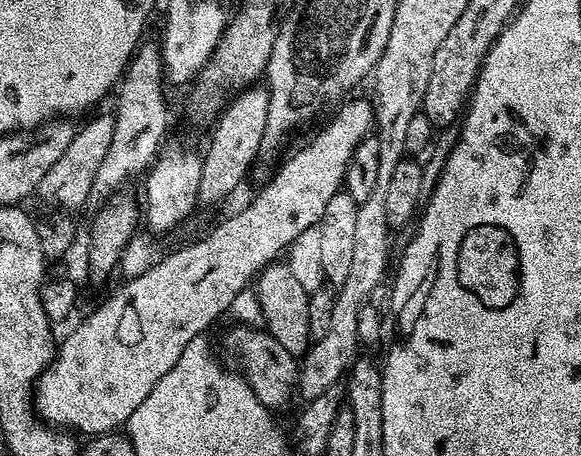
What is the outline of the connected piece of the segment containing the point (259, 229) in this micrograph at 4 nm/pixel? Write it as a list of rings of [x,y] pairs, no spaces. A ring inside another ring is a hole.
[[[366,99],[348,102],[303,149],[296,150],[275,171],[274,178],[239,213],[224,218],[207,237],[167,257],[165,254],[144,275],[123,280],[123,285],[99,309],[92,310],[63,341],[61,338],[54,360],[38,376],[34,390],[34,408],[39,418],[51,427],[79,434],[113,434],[121,430],[132,411],[148,399],[148,391],[178,365],[184,347],[203,336],[221,313],[229,314],[236,295],[247,292],[246,284],[249,281],[251,284],[266,266],[275,264],[302,231],[318,224],[329,199],[343,188],[352,155],[374,128],[371,102]]]

